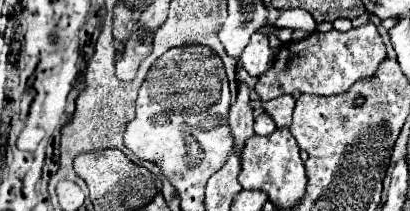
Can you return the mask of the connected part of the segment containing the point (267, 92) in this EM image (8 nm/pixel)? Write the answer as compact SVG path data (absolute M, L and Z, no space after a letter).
M371 22L351 28L349 32L313 32L301 42L287 42L279 48L275 64L259 78L255 92L261 100L273 100L283 94L291 94L293 90L317 96L343 94L357 80L371 78L385 56L385 44Z

